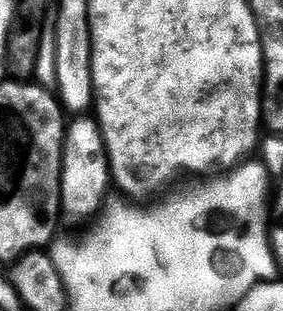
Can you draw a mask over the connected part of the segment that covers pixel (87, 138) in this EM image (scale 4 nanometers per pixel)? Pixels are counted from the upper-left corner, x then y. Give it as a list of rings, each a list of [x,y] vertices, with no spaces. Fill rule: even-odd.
[[[77,118],[74,119],[77,121],[70,123],[67,138],[63,141],[63,173],[59,202],[62,215],[66,219],[68,216],[71,220],[90,221],[104,207],[103,199],[107,196],[107,187],[110,189],[113,181],[107,162],[107,151],[103,145],[103,136],[99,133],[99,121],[95,118],[83,119],[87,118]]]

